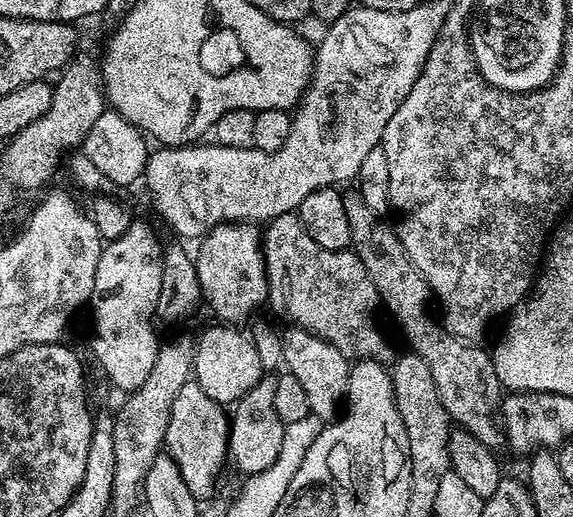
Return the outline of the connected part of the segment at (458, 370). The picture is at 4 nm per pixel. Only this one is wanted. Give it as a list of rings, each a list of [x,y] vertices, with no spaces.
[[[359,190],[347,192],[344,204],[346,217],[350,220],[351,250],[355,251],[362,265],[366,265],[366,273],[370,273],[370,281],[374,281],[380,294],[383,310],[388,310],[396,318],[401,333],[412,346],[409,348],[420,355],[426,365],[430,365],[430,373],[434,376],[434,385],[438,385],[438,397],[442,397],[446,413],[452,418],[453,424],[478,437],[482,445],[499,448],[499,443],[505,442],[505,434],[498,422],[502,384],[498,381],[498,373],[494,373],[491,354],[483,351],[483,346],[467,343],[445,329],[434,310],[432,289],[414,261],[410,261],[402,241],[396,236],[395,226],[391,222],[379,223],[376,220],[379,219],[377,211],[366,205]]]

